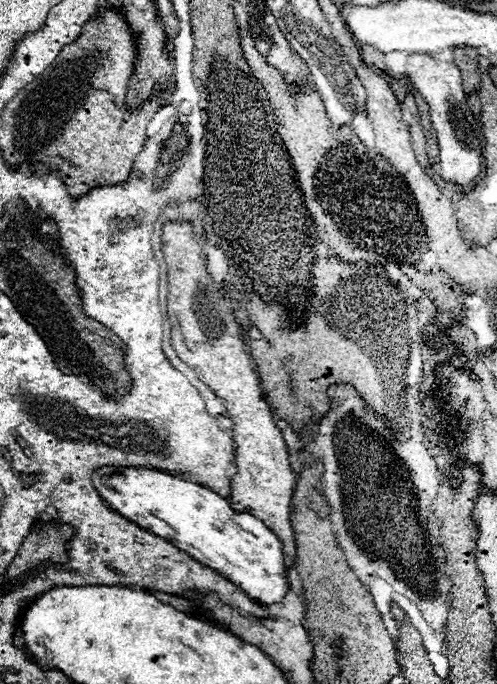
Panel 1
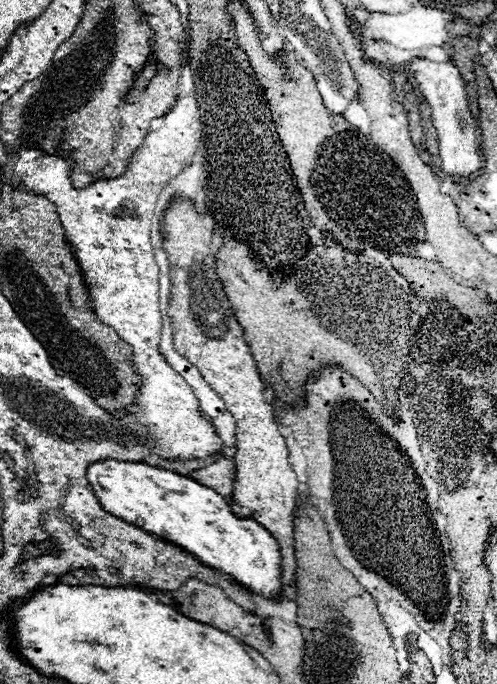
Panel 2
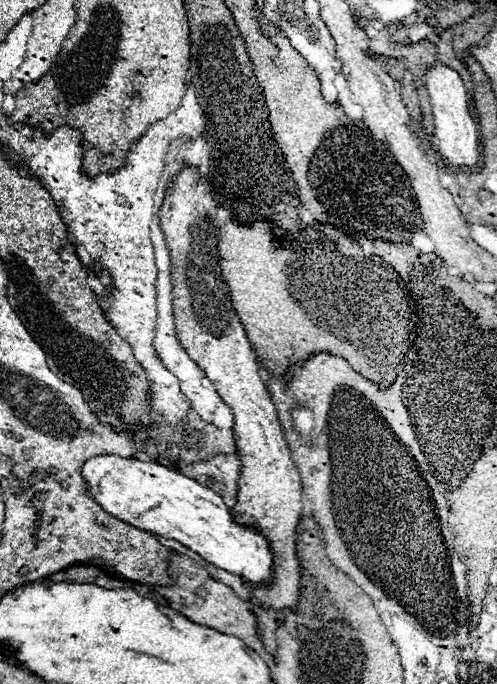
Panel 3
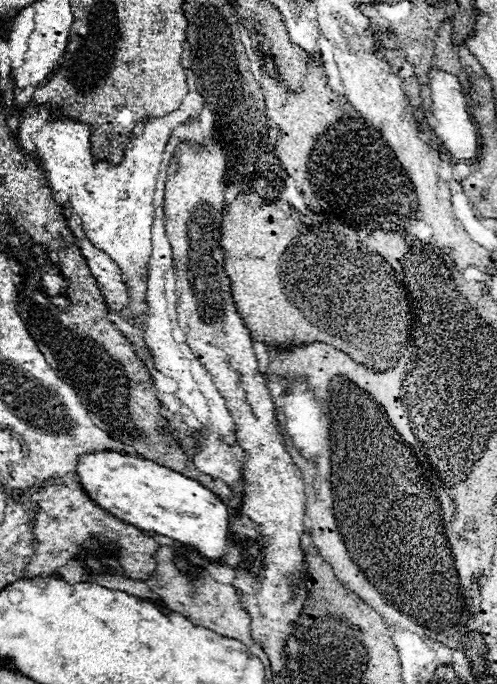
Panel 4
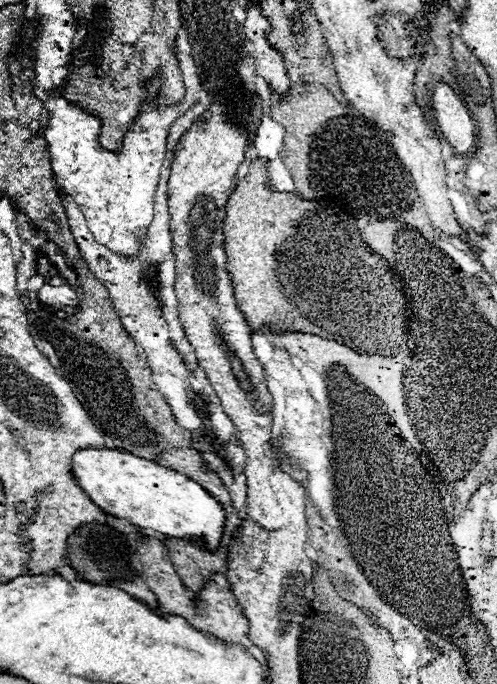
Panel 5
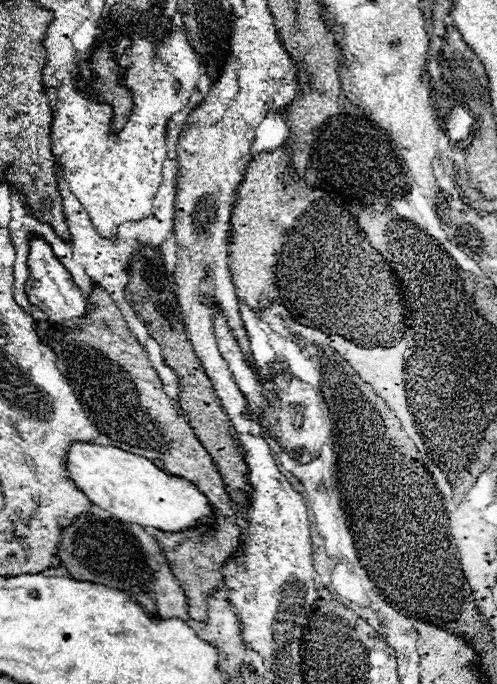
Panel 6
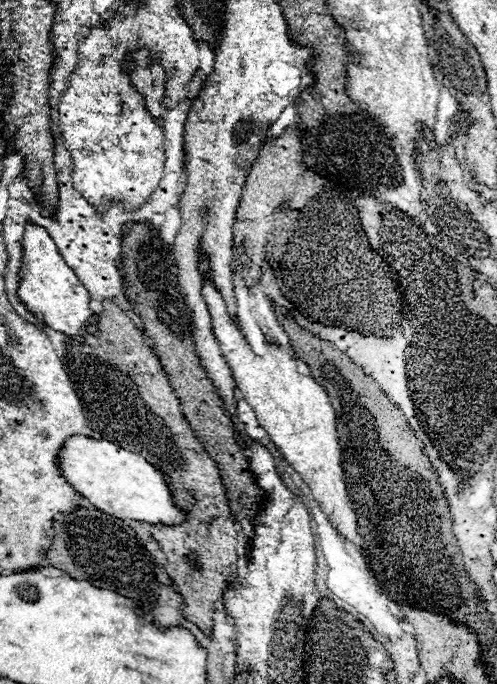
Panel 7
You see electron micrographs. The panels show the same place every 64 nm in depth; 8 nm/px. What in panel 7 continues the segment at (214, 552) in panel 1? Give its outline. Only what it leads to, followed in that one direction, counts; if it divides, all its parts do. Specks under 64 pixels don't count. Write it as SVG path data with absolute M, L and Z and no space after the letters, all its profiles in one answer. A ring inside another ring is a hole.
M90 436L66 438L58 454L58 470L80 496L84 496L98 510L120 520L130 518L140 522L144 520L148 524L178 524L184 520L184 514L172 502L162 474L158 474L156 468L142 456L128 452L112 442Z

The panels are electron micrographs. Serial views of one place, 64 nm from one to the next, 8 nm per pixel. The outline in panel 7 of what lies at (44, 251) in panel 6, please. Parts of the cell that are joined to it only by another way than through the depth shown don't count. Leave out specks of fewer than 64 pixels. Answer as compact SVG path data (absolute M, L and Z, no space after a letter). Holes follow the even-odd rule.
M28 220L20 246L24 248L24 256L22 256L22 264L20 264L20 282L18 282L18 290L16 290L20 302L36 318L42 316L42 320L48 328L58 330L74 340L86 336L88 334L86 328L90 326L86 322L96 316L88 306L90 294L80 284L74 270L64 262L62 254L58 252L58 246L50 238L48 230L42 226L36 226L32 220Z

